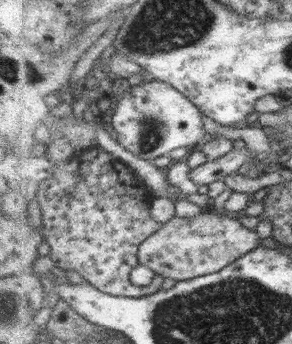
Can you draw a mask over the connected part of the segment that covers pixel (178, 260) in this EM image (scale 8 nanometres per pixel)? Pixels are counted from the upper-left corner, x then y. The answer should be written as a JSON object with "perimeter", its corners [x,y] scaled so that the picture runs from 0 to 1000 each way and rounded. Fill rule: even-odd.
{"perimeter":[[[712,608],[675,631],[599,628],[558,651],[548,672],[517,683],[479,730],[483,770],[606,820],[733,797],[812,759],[829,741],[890,715],[880,672],[832,654],[825,637],[801,637]]]}

